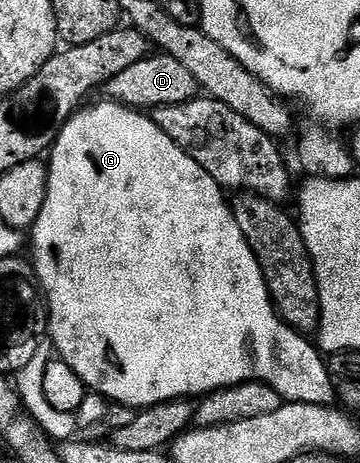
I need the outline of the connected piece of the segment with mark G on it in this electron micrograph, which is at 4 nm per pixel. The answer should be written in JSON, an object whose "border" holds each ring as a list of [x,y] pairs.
{"border":[[[113,101],[101,102],[96,104],[95,107],[86,105],[75,111],[71,119],[58,132],[58,137],[54,140],[53,148],[48,155],[48,189],[46,190],[44,209],[40,209],[40,217],[35,221],[32,228],[32,234],[34,234],[34,241],[32,237],[32,247],[34,243],[34,255],[32,254],[34,273],[38,275],[39,281],[42,282],[42,290],[46,296],[48,335],[50,331],[50,339],[54,342],[55,348],[53,347],[53,350],[56,352],[57,358],[63,359],[72,369],[72,373],[76,373],[76,377],[80,377],[80,381],[84,381],[84,385],[91,392],[102,395],[111,404],[122,403],[125,407],[135,409],[154,407],[157,403],[167,403],[173,399],[190,399],[195,397],[194,395],[205,397],[212,391],[219,391],[225,387],[238,387],[242,383],[267,383],[272,389],[276,389],[276,393],[280,393],[280,397],[286,403],[307,403],[308,405],[320,405],[321,407],[333,404],[336,396],[332,389],[332,377],[326,368],[327,360],[324,358],[323,352],[311,340],[310,344],[306,340],[309,338],[305,334],[295,331],[289,323],[282,322],[281,315],[274,308],[274,301],[270,297],[268,285],[264,281],[264,273],[260,269],[248,241],[244,241],[244,233],[240,233],[240,225],[236,225],[233,206],[228,202],[228,199],[226,203],[225,197],[222,196],[225,195],[224,188],[199,163],[192,161],[192,157],[188,157],[188,153],[184,153],[184,149],[180,149],[180,145],[176,145],[176,141],[172,141],[172,137],[168,137],[168,133],[164,133],[164,129],[157,127],[149,114],[132,107],[123,107],[122,104]]]}

